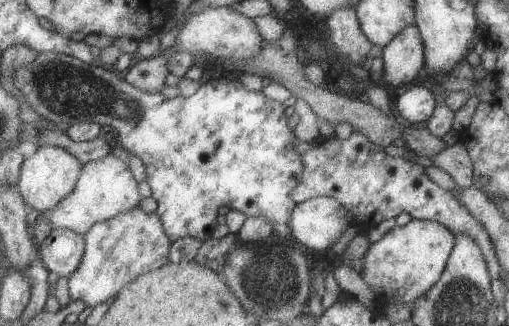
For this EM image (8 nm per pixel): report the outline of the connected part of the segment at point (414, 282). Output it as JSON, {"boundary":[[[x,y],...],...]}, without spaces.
{"boundary":[[[425,219],[410,220],[405,226],[395,226],[379,242],[371,244],[363,260],[363,270],[360,275],[364,282],[377,296],[377,304],[382,307],[388,303],[406,303],[408,306],[426,294],[432,286],[442,277],[447,261],[455,246],[455,234],[442,224],[426,221]]]}

